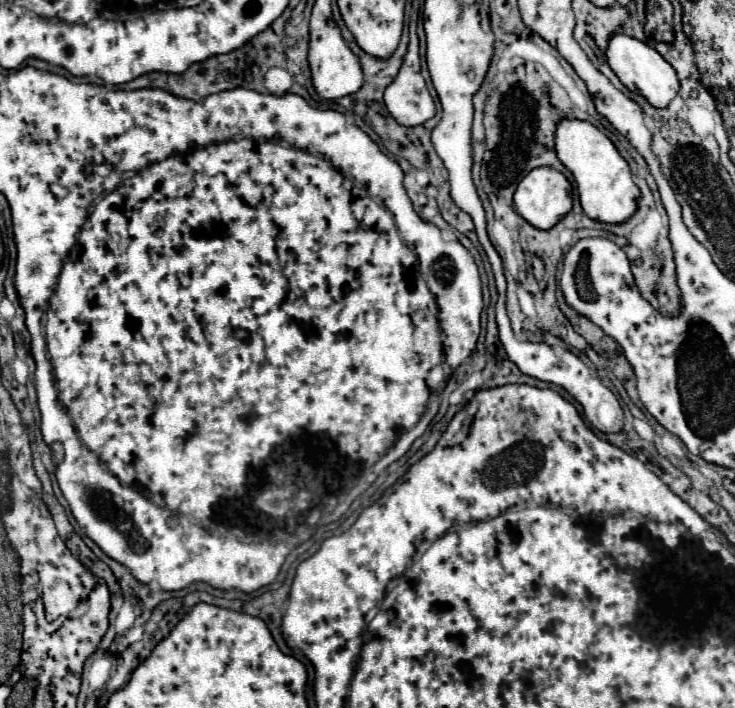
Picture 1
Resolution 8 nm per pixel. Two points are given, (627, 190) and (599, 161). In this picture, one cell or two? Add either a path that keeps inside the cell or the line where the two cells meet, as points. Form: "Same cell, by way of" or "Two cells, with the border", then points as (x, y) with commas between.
Same cell, by way of (611, 193)

